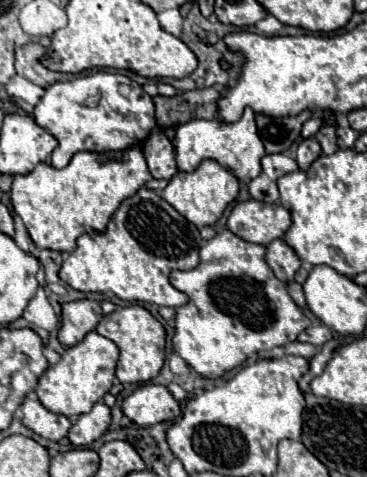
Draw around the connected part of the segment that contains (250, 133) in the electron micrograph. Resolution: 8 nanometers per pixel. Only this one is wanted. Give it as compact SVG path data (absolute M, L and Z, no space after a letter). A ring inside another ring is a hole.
M246 108L244 116L232 124L220 122L220 120L190 120L186 124L180 124L176 128L176 136L172 140L178 170L194 172L202 160L212 158L218 164L222 164L224 168L228 168L240 182L250 182L252 178L260 176L260 172L262 172L260 162L266 156L266 150L258 136L254 116L256 116L254 110Z

